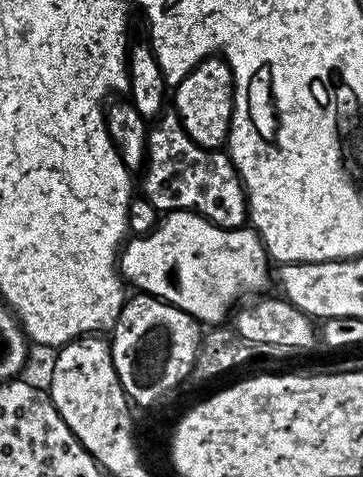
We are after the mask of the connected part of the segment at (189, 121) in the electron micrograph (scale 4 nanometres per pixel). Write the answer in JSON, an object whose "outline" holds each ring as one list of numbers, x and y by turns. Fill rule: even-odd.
{"outline":[[207,57,200,61,198,67,186,75,174,86,176,105,174,112,180,117,185,131,203,149,219,150,228,140,228,132,232,129,232,107,234,104,234,86,232,83,232,69,223,57]]}

